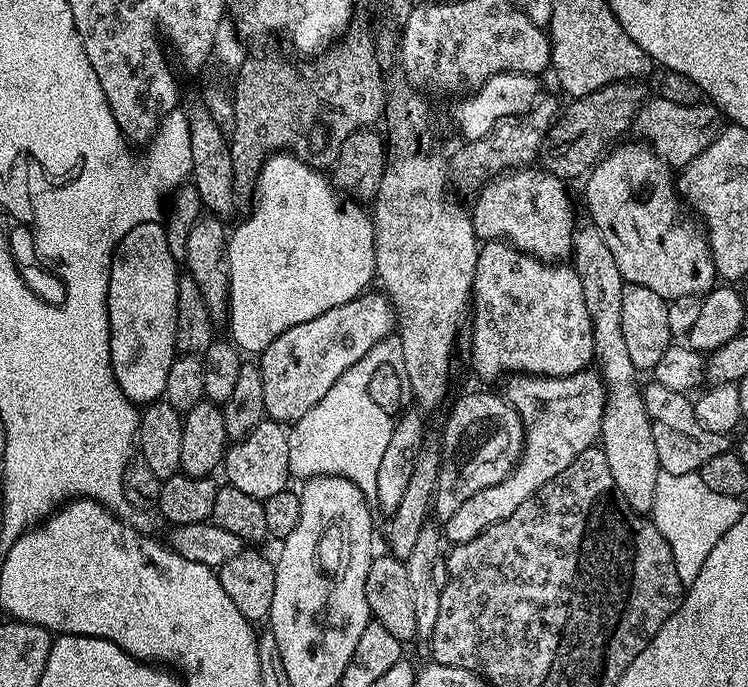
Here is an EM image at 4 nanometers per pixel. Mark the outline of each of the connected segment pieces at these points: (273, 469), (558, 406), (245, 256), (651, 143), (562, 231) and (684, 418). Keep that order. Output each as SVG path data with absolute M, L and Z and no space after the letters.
M265 419L246 438L235 441L225 451L222 473L231 487L250 494L250 498L263 502L274 494L285 491L290 481L290 446L285 425L278 420Z
M596 370L576 372L572 376L525 376L516 374L502 389L502 395L520 415L524 423L524 449L520 459L512 467L512 473L502 482L486 490L478 490L454 513L454 518L443 521L442 536L449 545L465 544L490 526L510 518L526 498L530 498L546 482L550 482L582 450L593 447L601 439L601 420L603 418L605 389Z
M291 154L269 156L262 166L260 177L256 180L254 203L251 205L251 207L253 206L252 213L233 232L231 229L230 235L227 237L228 314L226 325L228 324L229 330L232 331L232 336L230 335L231 343L235 344L241 353L253 352L253 354L259 354L264 352L266 346L270 346L270 342L274 342L274 338L278 338L278 334L290 330L290 326L298 326L298 322L310 322L310 318L318 318L318 314L326 314L326 310L334 310L334 306L342 306L346 302L355 300L357 296L364 295L366 289L371 285L368 284L371 280L373 282L377 279L375 268L375 226L372 216L365 209L363 212L360 209L363 207L359 203L348 198L341 199L331 179L325 173L323 176L318 169L312 167L316 166Z
M648 98L636 115L634 128L640 131L639 139L667 162L673 169L683 170L706 146L710 146L722 131L722 113L715 104L701 102L694 106L678 106L678 102L666 102Z
M521 166L483 185L470 205L470 217L480 242L502 240L538 260L564 262L572 255L572 236L578 220L572 217L572 200L565 181L540 166Z
M649 382L648 385L645 383L642 391L645 408L652 423L661 472L670 474L699 472L701 466L710 462L710 458L714 458L714 454L729 451L729 437L723 432L706 430L706 426L699 424L696 421L696 405L685 393L666 390L666 386L655 382Z

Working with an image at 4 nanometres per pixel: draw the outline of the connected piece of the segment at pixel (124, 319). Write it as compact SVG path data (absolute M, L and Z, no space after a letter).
M160 220L142 222L122 238L112 255L108 275L108 349L112 373L126 398L137 406L147 406L163 397L166 374L176 359L176 323L178 322L178 282L182 272L170 254L167 230Z

